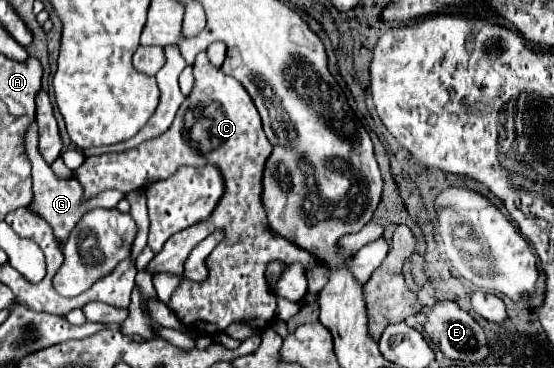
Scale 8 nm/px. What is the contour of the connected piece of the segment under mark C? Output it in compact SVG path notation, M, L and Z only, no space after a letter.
M202 51L197 55L195 63L193 63L193 75L195 75L195 89L191 91L191 95L183 101L183 105L179 107L179 113L175 115L173 125L159 137L145 141L143 145L123 151L123 153L108 153L100 156L90 156L85 159L85 163L75 171L75 177L81 181L84 189L84 198L95 196L95 193L101 193L107 189L117 189L121 193L131 193L143 187L145 181L160 181L169 178L179 167L184 165L191 167L203 167L203 165L215 165L217 169L221 169L221 177L223 177L223 185L225 185L225 193L219 199L219 205L215 207L215 213L211 213L211 217L207 217L207 221L195 223L175 235L171 235L163 249L153 257L153 261L147 265L147 273L169 273L173 277L183 277L183 265L191 253L191 249L203 241L213 229L221 227L225 229L225 239L211 251L211 255L205 259L207 265L207 279L201 283L183 279L181 285L175 289L175 295L171 295L171 301L167 303L167 307L179 317L179 321L187 327L193 329L195 333L201 335L219 335L227 329L227 325L235 323L235 321L243 321L245 325L251 325L256 330L265 329L271 321L275 319L275 310L277 302L274 294L265 279L265 269L271 261L283 261L283 263L293 263L293 261L301 261L305 267L311 265L313 261L317 261L315 257L311 257L309 253L305 253L305 249L299 249L295 243L279 237L275 231L269 229L267 225L267 217L265 217L265 209L261 205L261 175L263 175L263 165L265 159L271 155L271 143L263 133L261 127L261 117L249 97L249 93L243 89L243 85L239 81L235 81L229 75L223 75L221 69L215 69L209 59L207 59L206 51Z

